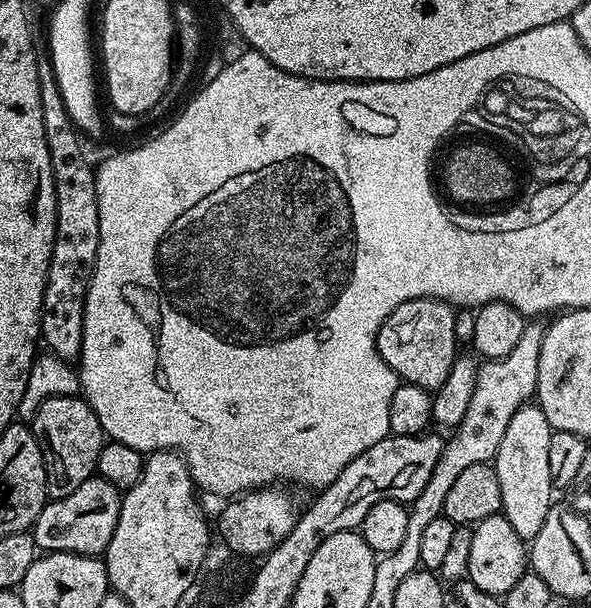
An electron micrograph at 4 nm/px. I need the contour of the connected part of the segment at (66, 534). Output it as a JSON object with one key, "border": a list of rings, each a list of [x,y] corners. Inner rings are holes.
{"border":[[[97,476],[84,480],[84,484],[76,488],[76,492],[47,501],[46,507],[42,509],[32,527],[35,547],[42,552],[59,550],[73,554],[105,555],[108,544],[112,540],[112,532],[116,532],[116,520],[120,516],[122,499],[123,495],[112,484],[108,484],[108,480]]]}

